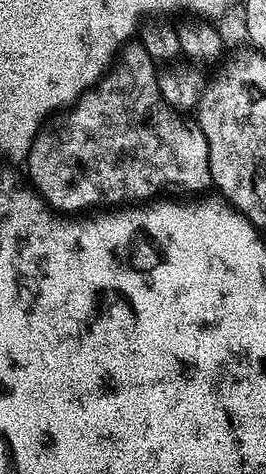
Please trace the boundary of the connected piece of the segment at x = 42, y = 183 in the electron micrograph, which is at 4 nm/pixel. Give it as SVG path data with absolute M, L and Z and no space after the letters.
M131 41L118 52L110 70L107 71L101 79L99 79L98 84L96 84L95 87L89 87L89 89L87 89L85 93L82 94L82 96L80 96L76 102L74 102L73 105L67 107L65 111L61 112L61 114L59 114L57 118L53 120L53 122L51 122L49 125L43 126L42 130L39 131L38 136L32 141L32 149L26 154L24 166L26 166L27 173L30 174L30 179L28 178L29 186L33 187L34 190L42 196L42 200L45 201L45 203L54 211L59 213L90 213L95 209L117 209L123 205L142 205L147 201L154 201L159 197L165 196L162 195L165 193L165 191L202 191L198 193L206 193L209 192L206 190L211 190L212 184L210 182L210 166L208 165L208 137L204 137L204 133L200 129L200 125L197 121L195 121L193 118L187 117L185 114L183 114L183 112L177 111L177 109L174 107L169 107L168 104L163 101L162 94L160 93L160 85L158 84L158 72L159 68L156 66L156 61L148 53L148 49L144 49L142 42Z

